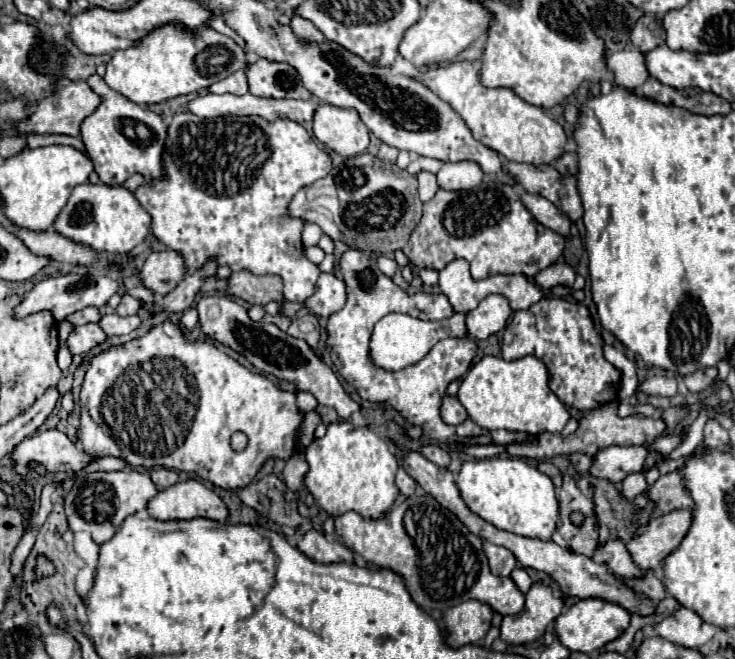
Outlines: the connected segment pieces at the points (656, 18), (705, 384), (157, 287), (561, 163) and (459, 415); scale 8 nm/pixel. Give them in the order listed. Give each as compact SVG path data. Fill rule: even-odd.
M642 15L636 21L636 25L630 33L630 39L642 53L662 45L666 41L666 31L662 27L662 17L660 15Z
M706 367L704 371L694 371L692 375L680 375L680 379L688 387L688 391L694 391L694 393L696 391L704 391L714 383L716 369L714 367Z
M152 251L140 271L142 285L158 295L170 293L186 277L186 263L178 251Z
M564 153L564 155L554 163L554 169L556 169L562 177L576 175L576 173L578 173L578 155L576 155L576 153Z
M444 397L442 401L442 419L448 425L460 425L462 421L468 419L466 409L460 405L460 401L456 397Z

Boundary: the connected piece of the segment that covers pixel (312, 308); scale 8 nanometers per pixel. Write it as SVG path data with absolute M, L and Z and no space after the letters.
M322 273L320 279L316 281L314 295L304 301L304 307L318 317L328 317L340 311L344 303L346 303L346 287L342 279L338 279L332 273Z

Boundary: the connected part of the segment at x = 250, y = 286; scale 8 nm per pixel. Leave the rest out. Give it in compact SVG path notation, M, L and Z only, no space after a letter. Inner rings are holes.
M236 271L228 277L228 293L250 305L266 305L268 301L284 301L282 279L278 275L252 275L250 271Z

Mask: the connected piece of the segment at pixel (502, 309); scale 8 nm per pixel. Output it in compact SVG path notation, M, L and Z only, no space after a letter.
M502 295L484 297L476 309L466 313L466 327L472 339L488 339L506 327L512 309Z

